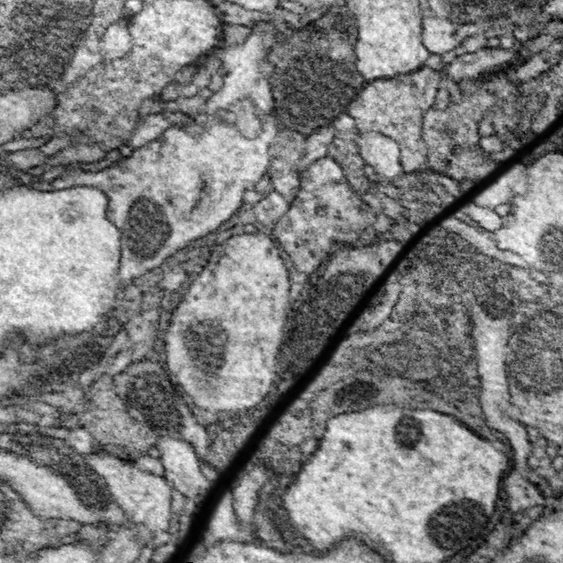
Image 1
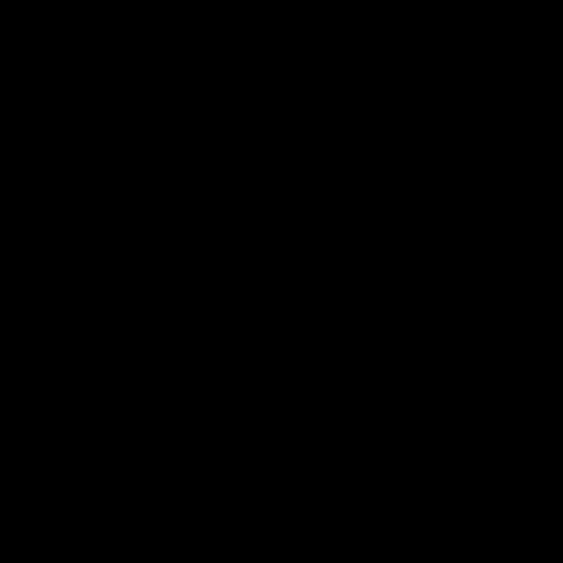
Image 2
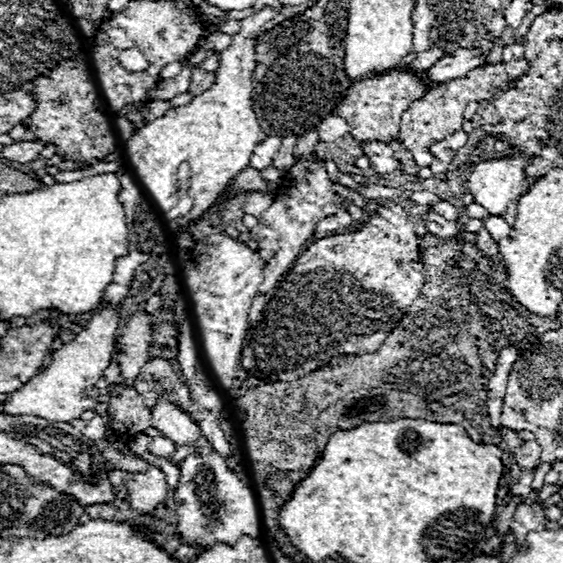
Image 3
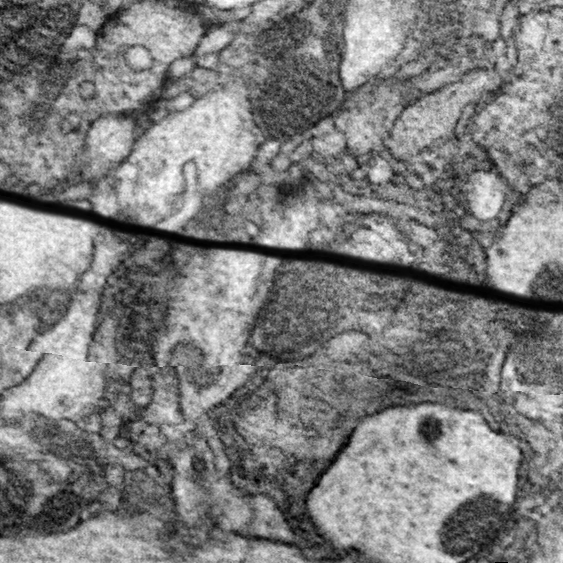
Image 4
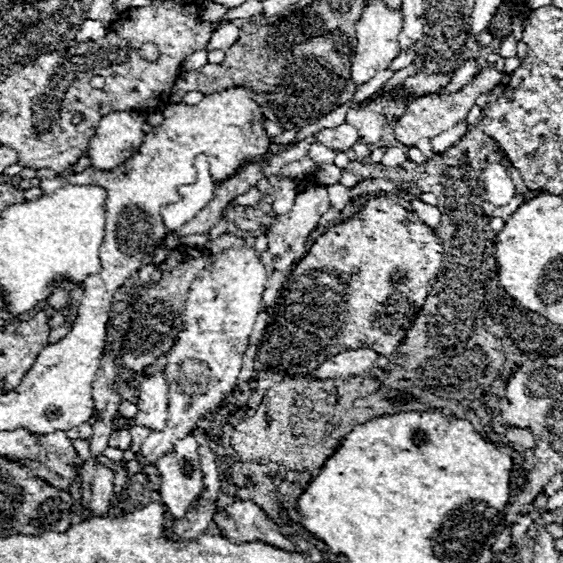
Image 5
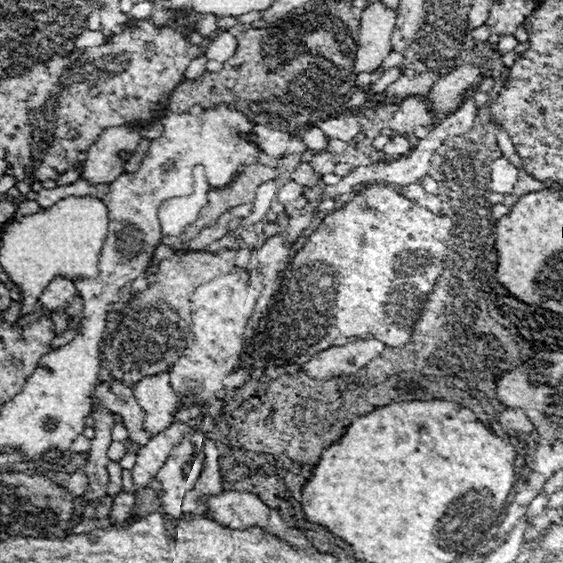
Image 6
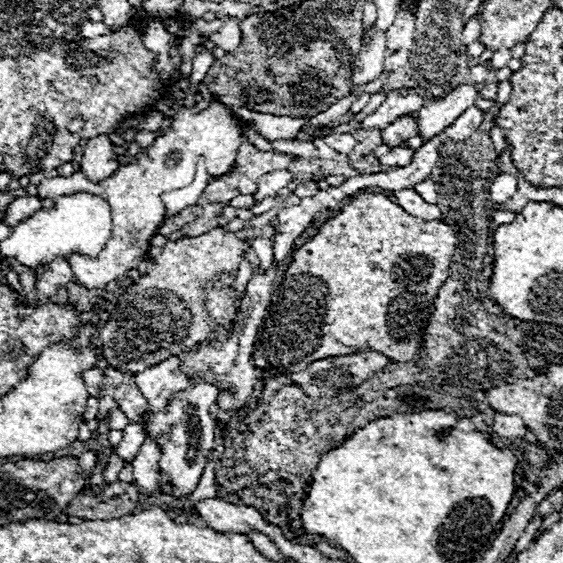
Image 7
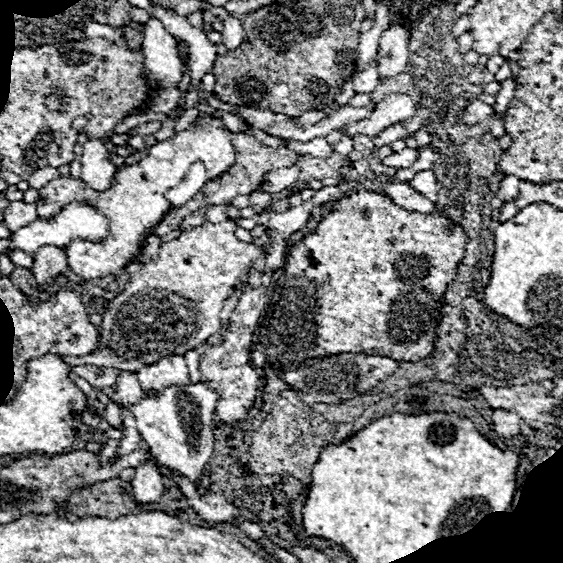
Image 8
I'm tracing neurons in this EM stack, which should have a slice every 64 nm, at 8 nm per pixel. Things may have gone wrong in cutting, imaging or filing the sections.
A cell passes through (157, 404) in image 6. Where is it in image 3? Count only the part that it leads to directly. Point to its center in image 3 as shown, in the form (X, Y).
(180, 426)

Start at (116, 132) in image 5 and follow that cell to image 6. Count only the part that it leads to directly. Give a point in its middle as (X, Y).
(104, 162)

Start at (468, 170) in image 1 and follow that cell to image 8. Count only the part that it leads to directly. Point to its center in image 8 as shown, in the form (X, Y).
(509, 187)

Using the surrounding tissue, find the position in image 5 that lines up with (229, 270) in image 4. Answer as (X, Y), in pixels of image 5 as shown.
(237, 284)

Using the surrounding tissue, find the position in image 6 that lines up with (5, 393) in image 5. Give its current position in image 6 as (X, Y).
(3, 403)

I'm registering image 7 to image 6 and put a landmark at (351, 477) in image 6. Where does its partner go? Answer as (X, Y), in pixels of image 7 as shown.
(349, 487)

